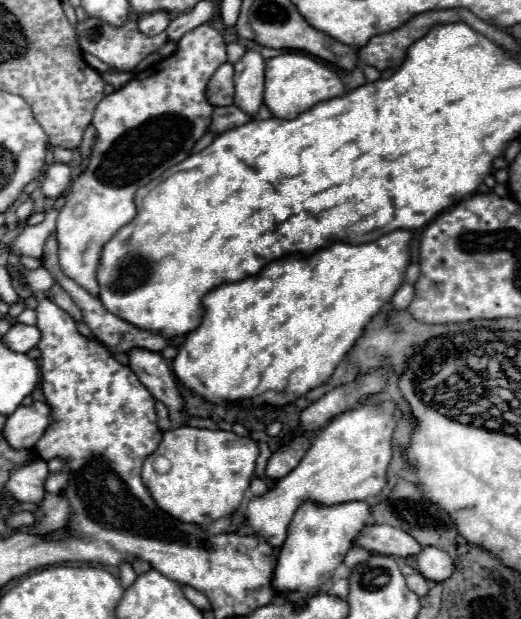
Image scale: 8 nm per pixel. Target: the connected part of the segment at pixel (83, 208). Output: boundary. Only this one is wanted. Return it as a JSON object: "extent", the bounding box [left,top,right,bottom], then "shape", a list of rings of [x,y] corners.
{"extent":[56,24,226,296],"shape":[[[207,24],[194,28],[192,36],[190,32],[186,32],[186,36],[182,36],[182,40],[178,42],[174,54],[156,62],[150,68],[148,76],[146,76],[146,70],[140,74],[134,74],[128,84],[104,96],[102,102],[96,106],[92,124],[98,136],[96,136],[96,144],[90,156],[90,164],[72,182],[70,192],[66,194],[66,204],[60,210],[58,220],[56,220],[60,268],[68,278],[78,282],[84,290],[88,290],[94,296],[98,294],[96,268],[100,264],[102,248],[122,226],[134,220],[136,190],[146,186],[150,180],[162,176],[162,172],[182,162],[186,156],[190,156],[194,144],[210,128],[214,106],[206,98],[206,84],[212,78],[212,74],[218,70],[218,66],[226,62],[226,42],[222,34],[222,30],[216,30]]]}

